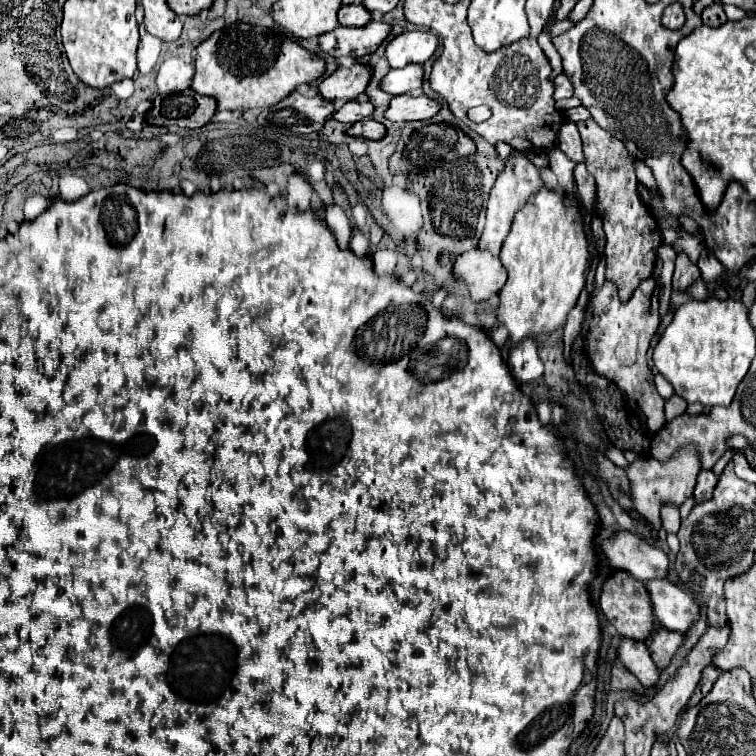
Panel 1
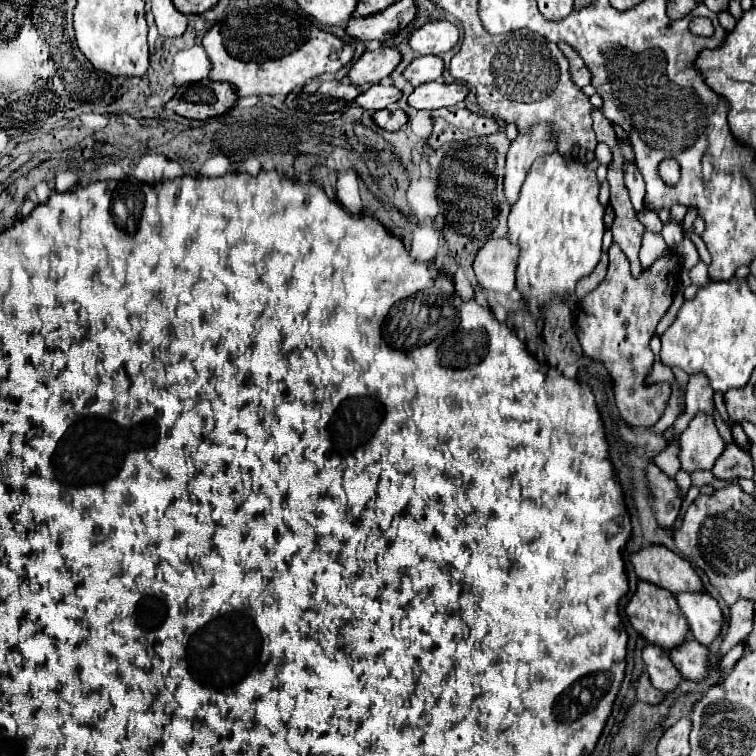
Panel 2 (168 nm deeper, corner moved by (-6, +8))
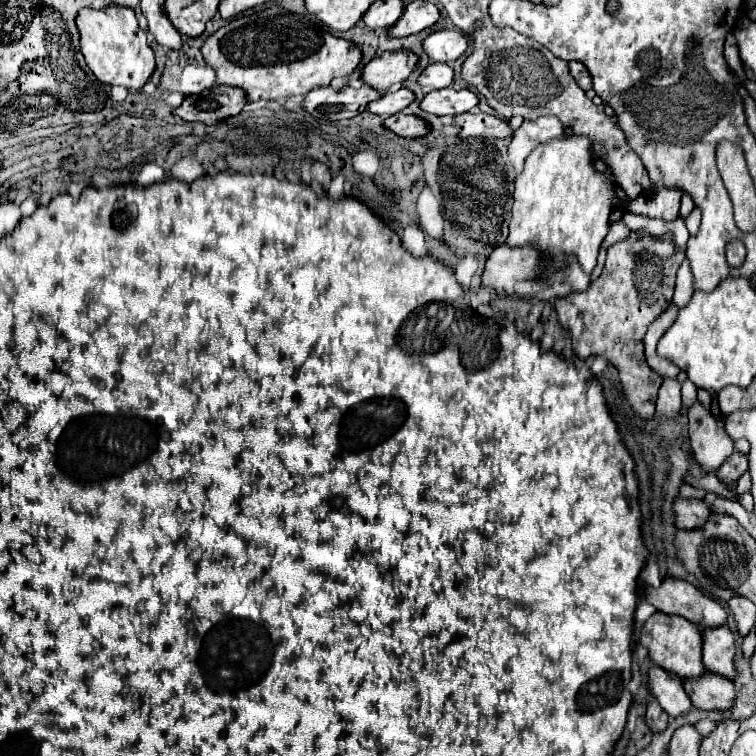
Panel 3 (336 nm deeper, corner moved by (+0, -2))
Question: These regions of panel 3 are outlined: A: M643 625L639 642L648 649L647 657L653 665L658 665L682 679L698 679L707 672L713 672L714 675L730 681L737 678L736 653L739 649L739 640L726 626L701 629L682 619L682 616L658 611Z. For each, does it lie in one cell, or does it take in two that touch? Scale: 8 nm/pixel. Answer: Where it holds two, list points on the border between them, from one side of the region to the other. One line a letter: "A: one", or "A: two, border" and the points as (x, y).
A: two, border (701, 629), (701, 654), (707, 671)

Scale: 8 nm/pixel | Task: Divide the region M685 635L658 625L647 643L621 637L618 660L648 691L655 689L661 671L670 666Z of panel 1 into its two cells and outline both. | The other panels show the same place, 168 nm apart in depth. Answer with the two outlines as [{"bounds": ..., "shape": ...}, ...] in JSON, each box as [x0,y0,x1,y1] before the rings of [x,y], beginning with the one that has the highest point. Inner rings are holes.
[{"bounds":[647,625,685,671],"shape":[[[658,625],[654,630],[653,635],[647,642],[648,651],[659,668],[659,671],[663,671],[670,666],[672,659],[678,653],[680,647],[684,642],[685,635],[680,634],[667,628]]]},{"bounds":[617,637,661,689],"shape":[[[621,637],[617,652],[621,665],[634,674],[644,688],[655,689],[661,671],[654,664],[647,643]]]}]

